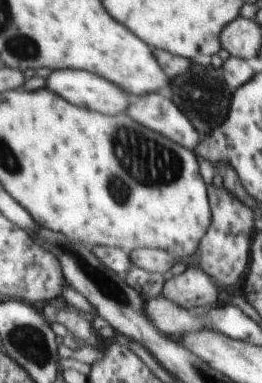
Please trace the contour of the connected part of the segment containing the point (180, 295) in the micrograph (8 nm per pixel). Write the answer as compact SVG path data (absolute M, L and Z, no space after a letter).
M187 267L177 277L169 279L162 288L161 296L187 310L205 310L216 305L217 286L199 267Z

